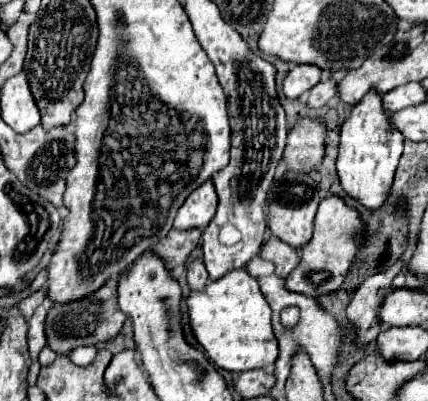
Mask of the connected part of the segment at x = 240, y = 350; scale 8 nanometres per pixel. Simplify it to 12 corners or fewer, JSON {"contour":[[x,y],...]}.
{"contour":[[244,268],[190,292],[188,324],[218,368],[272,368],[270,306]]}

